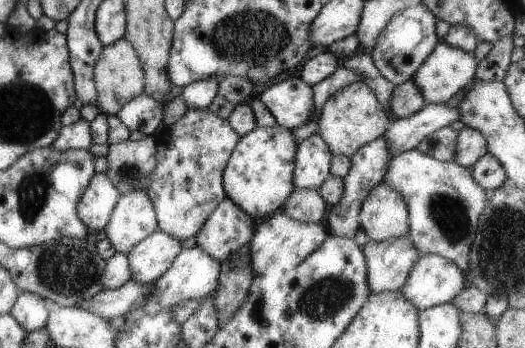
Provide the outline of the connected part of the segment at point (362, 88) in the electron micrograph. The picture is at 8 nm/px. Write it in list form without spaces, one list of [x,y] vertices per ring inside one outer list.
[[[360,80],[342,87],[340,91],[335,91],[334,95],[324,102],[318,119],[318,133],[326,141],[332,155],[346,155],[350,158],[362,145],[384,134],[391,120],[387,117],[387,111],[376,99],[374,91]]]

